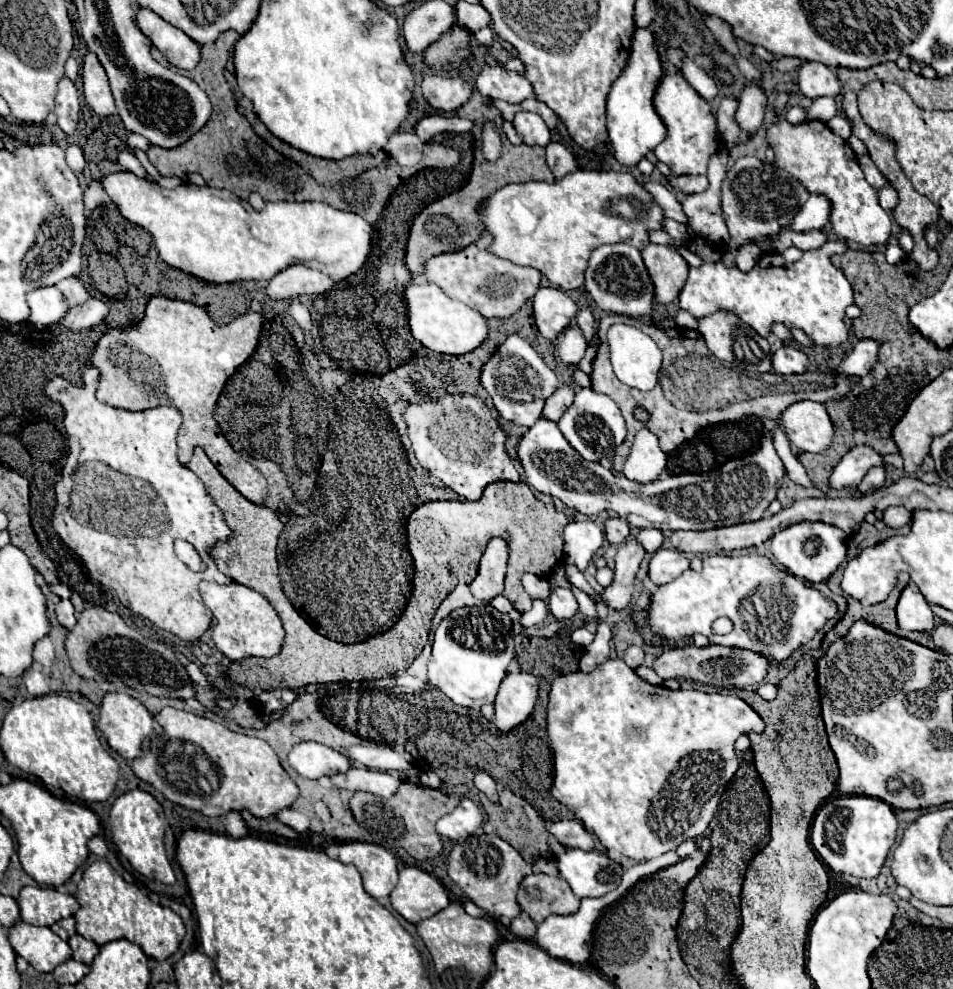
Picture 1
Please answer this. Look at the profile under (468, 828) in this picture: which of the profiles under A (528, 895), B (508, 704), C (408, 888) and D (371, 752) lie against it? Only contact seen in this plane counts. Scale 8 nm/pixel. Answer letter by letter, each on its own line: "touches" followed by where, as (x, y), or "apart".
A: apart
B: apart
C: apart
D: apart

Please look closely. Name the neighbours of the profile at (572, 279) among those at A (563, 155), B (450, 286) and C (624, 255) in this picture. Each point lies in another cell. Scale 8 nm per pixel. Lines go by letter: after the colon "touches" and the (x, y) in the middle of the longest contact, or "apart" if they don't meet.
A: touches (566, 175)
B: touches (509, 259)
C: touches (601, 245)

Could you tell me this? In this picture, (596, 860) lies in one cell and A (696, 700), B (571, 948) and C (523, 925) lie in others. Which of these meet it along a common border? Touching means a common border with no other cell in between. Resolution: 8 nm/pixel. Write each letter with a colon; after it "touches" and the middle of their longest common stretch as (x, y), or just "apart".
A: touches (611, 858)
B: touches (599, 896)
C: apart

